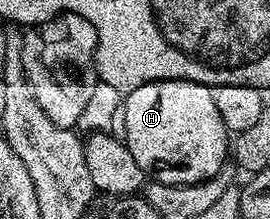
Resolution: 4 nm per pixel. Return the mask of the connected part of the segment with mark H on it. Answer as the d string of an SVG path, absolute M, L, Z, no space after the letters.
M154 81L153 83L145 83L145 87L137 87L131 93L126 94L125 100L125 124L126 134L122 140L127 146L129 155L133 155L133 159L137 159L137 167L141 167L141 171L153 181L160 181L166 185L192 185L193 183L201 183L208 181L213 175L217 175L217 171L221 171L224 165L229 161L229 134L225 123L221 123L221 111L217 111L217 107L213 104L213 95L211 94L212 86L198 85L192 81Z

